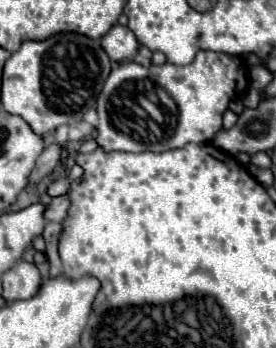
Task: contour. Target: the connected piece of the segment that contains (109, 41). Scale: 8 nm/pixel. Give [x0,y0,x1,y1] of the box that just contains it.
[101,25,139,63]

